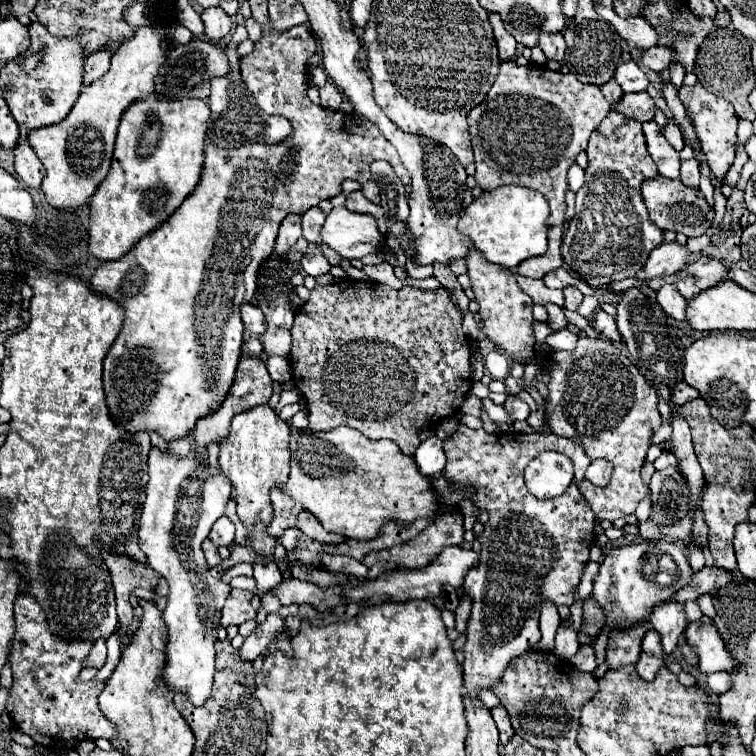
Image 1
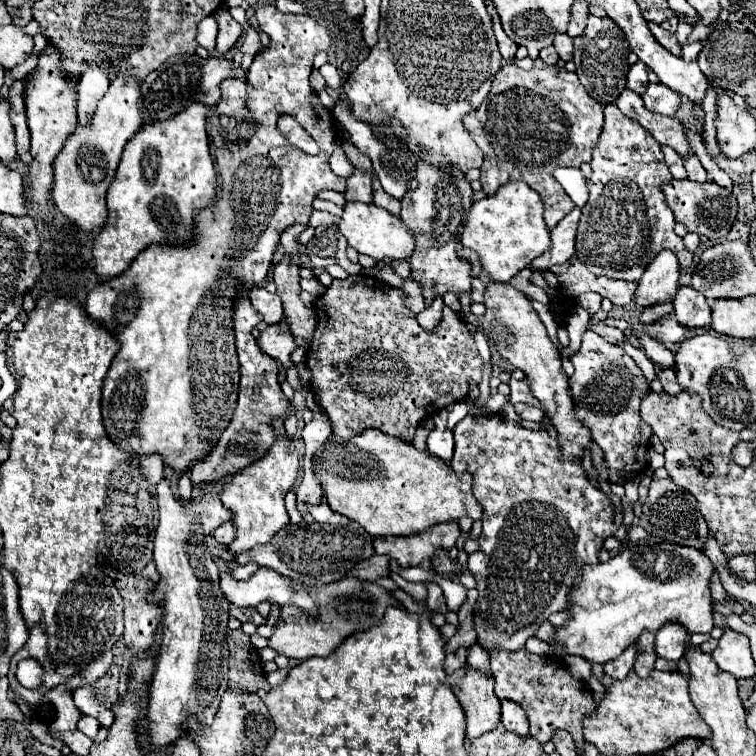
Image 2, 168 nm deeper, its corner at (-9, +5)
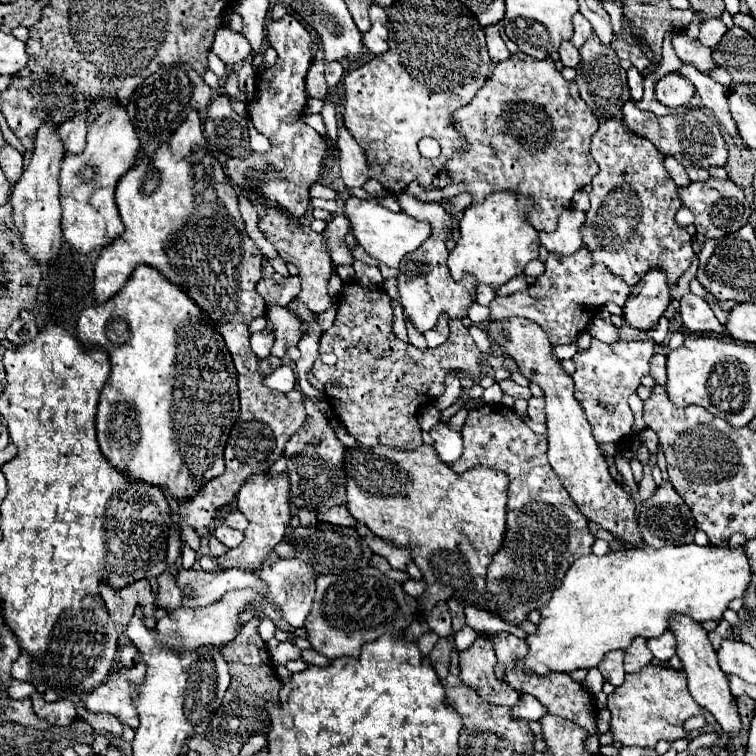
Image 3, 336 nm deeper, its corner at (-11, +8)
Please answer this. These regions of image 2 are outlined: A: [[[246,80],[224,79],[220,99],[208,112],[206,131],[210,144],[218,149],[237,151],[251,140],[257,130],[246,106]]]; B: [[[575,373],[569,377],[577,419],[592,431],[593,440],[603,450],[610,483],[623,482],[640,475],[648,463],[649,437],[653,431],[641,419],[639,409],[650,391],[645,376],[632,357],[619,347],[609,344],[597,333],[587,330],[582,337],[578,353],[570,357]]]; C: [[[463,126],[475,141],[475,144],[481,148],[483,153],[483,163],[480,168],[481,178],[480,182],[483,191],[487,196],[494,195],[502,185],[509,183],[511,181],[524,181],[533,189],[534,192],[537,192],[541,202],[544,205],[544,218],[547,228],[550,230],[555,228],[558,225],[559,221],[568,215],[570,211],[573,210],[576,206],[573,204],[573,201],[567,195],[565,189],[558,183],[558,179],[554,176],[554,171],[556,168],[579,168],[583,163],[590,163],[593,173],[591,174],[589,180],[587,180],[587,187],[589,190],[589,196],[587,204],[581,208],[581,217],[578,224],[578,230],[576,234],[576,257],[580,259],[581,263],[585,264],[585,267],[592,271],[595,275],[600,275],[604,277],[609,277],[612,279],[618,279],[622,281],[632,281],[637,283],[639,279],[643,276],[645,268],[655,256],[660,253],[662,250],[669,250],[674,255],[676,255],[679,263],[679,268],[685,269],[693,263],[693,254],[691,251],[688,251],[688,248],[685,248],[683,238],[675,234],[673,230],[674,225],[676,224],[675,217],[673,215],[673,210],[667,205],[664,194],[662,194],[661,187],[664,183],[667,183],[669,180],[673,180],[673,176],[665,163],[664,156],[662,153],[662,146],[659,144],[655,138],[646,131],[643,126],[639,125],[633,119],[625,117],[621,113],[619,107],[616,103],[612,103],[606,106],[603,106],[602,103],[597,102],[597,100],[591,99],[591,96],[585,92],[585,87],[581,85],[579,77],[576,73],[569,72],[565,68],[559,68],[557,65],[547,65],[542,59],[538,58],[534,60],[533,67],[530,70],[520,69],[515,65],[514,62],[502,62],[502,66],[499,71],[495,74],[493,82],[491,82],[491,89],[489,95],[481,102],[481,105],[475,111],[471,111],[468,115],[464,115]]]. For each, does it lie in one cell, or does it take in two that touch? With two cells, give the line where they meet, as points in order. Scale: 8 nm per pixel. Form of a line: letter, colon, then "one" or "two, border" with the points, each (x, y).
A: one
B: one
C: two, border (604, 106), (602, 129), (596, 144), (592, 148), (590, 164)

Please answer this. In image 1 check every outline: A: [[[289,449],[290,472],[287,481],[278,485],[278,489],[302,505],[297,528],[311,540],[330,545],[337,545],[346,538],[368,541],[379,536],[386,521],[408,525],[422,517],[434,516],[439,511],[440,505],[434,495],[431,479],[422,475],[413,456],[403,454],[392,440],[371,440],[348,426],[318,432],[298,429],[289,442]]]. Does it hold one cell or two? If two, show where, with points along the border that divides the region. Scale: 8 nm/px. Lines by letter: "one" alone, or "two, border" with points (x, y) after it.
A: two, border (303, 509), (307, 509), (328, 531), (339, 533), (346, 537)

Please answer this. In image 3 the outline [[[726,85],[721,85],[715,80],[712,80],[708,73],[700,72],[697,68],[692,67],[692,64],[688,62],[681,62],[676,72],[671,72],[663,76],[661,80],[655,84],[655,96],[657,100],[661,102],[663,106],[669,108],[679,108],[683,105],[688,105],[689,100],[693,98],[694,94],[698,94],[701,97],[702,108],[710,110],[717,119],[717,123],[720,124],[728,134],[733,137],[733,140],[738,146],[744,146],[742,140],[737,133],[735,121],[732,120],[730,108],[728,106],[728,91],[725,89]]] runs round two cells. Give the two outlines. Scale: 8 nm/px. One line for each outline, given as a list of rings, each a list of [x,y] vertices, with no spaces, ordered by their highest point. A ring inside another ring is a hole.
[[[681,62],[676,74],[691,82],[692,87],[695,88],[695,94],[701,97],[702,108],[710,110],[714,114],[716,122],[733,137],[738,146],[744,146],[739,133],[737,133],[735,121],[732,120],[728,106],[729,92],[725,89],[726,85],[715,82],[708,76],[708,73],[700,72],[688,62]]]
[[[671,72],[656,82],[654,92],[663,106],[674,109],[688,105],[695,94],[695,88],[689,80],[676,72]]]

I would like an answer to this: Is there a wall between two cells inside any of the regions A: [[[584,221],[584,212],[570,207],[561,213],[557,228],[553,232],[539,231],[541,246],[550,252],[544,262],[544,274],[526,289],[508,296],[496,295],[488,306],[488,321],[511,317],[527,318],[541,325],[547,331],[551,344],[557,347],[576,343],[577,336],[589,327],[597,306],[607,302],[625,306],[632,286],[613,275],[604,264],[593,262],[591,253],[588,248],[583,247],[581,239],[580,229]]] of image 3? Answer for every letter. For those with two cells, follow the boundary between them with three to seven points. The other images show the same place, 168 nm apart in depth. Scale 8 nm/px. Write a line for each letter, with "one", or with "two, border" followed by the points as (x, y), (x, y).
A: two, border (582, 247), (568, 255), (550, 254)

